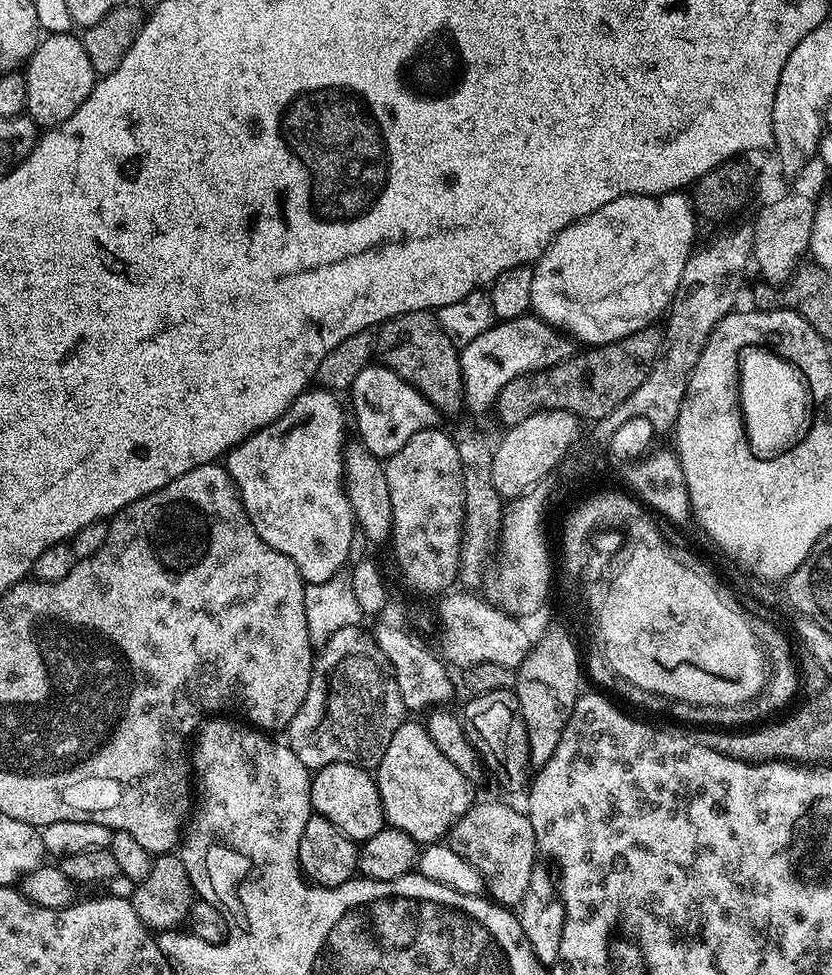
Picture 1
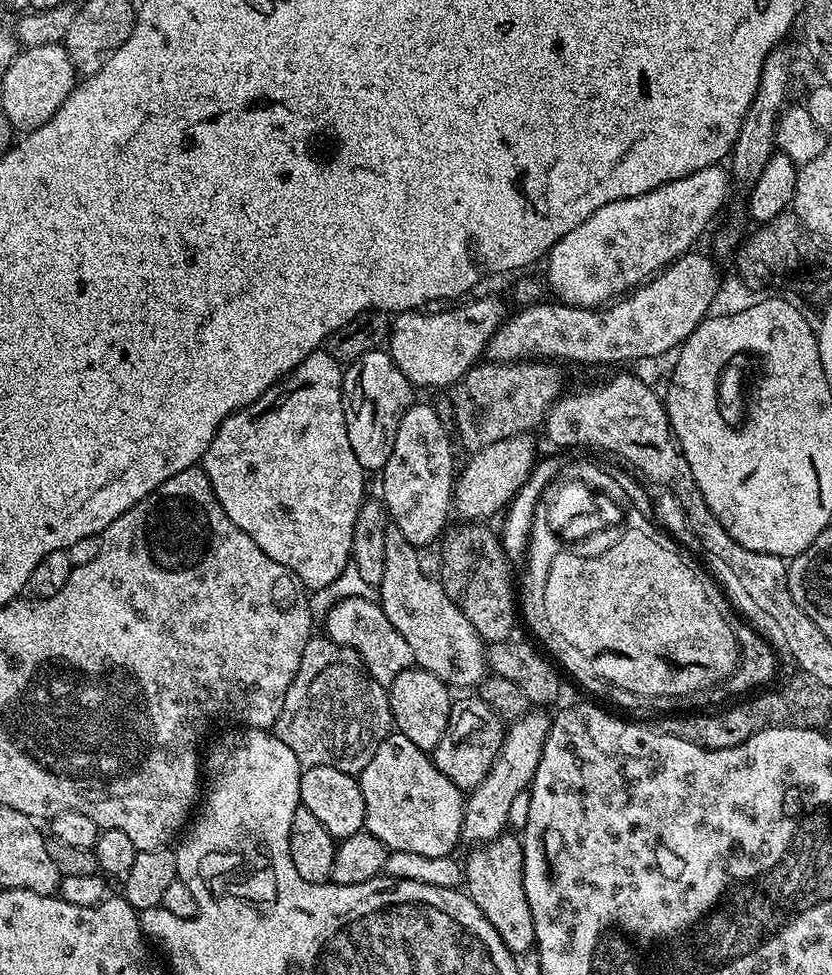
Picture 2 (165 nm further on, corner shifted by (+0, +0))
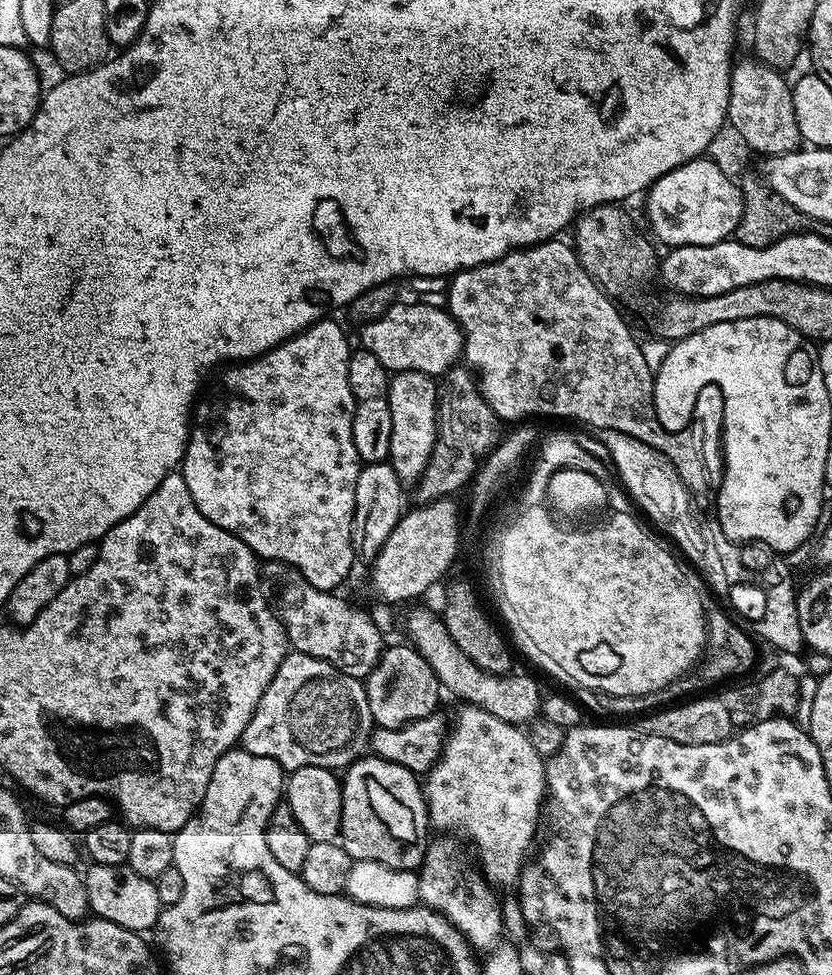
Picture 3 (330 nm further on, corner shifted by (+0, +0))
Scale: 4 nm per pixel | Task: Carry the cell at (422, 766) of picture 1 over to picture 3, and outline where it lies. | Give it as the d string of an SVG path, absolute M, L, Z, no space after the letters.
M365 754L348 765L342 776L342 826L338 837L348 856L353 860L382 862L382 866L411 872L419 869L424 860L424 852L430 843L428 832L428 804L424 801L422 780L417 773L375 754Z

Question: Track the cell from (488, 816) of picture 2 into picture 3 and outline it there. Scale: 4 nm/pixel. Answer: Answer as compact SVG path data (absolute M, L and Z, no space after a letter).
M436 838L429 843L424 852L424 860L418 869L419 878L419 901L425 908L433 908L438 914L442 914L455 928L460 931L469 944L477 953L487 954L493 952L496 947L505 939L504 930L504 909L501 897L496 897L493 885L484 879L483 875L467 872L464 864L460 861L460 852L451 844L451 839Z

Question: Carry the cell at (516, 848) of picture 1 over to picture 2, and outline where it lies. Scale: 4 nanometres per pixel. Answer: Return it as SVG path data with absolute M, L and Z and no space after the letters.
M505 834L471 849L472 853L462 864L462 884L468 897L486 914L490 926L498 930L498 938L520 958L533 951L536 935L530 914L530 902L526 902L524 885L524 845L519 835Z

